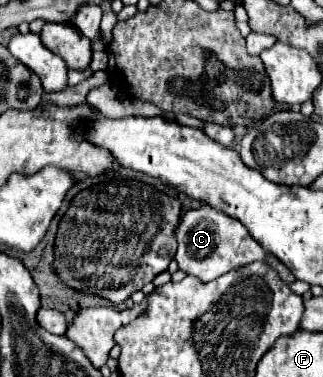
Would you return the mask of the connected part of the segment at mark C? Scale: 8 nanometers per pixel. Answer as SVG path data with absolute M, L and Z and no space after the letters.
M201 205L199 209L187 211L175 231L175 237L179 243L179 249L175 253L175 261L177 261L179 269L185 271L187 275L199 277L201 281L213 281L215 277L219 277L231 269L243 267L247 263L253 263L253 261L269 263L273 269L277 269L279 277L287 285L291 285L295 281L291 271L273 253L263 249L263 245L251 237L251 233L245 229L243 223L239 223L239 219L229 217L223 211L213 209L209 205Z

